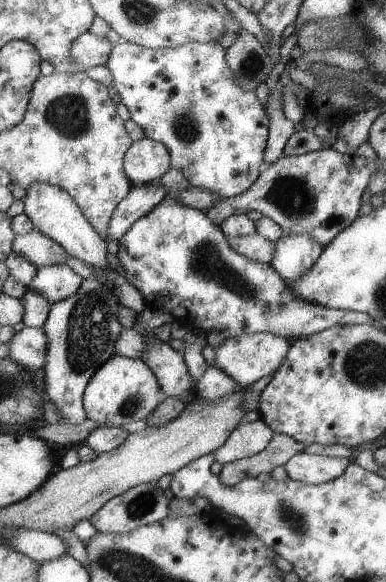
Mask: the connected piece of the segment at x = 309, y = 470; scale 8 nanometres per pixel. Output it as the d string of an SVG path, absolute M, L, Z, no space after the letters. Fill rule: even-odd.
M298 450L283 466L289 480L306 485L318 485L340 476L349 463L348 458L316 456Z

